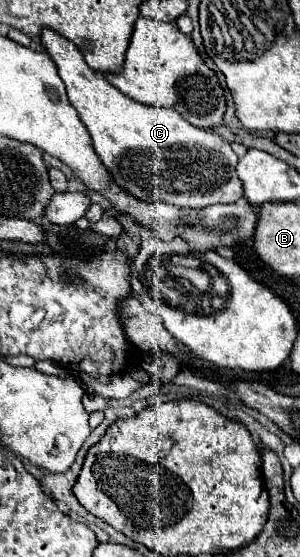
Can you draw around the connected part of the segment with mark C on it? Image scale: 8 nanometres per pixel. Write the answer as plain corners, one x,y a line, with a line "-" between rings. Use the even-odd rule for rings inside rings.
43,29
41,43
45,51
49,53
49,57
55,61
59,75
65,81
69,101
77,109
81,121
87,125
99,159
103,161
103,165
109,169
109,173
119,181
119,185
127,193
143,201
165,201
177,207
195,207
195,209
215,205
215,203
233,203
243,197
243,187
235,171
239,157
233,153
231,145
223,137
219,137
213,131
193,127
175,109
143,105
143,103
129,99
119,89
115,89
105,79
103,73
93,71
85,63
79,49
71,41
57,35
55,31

